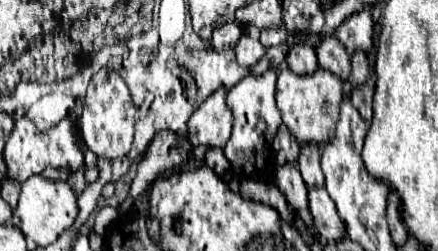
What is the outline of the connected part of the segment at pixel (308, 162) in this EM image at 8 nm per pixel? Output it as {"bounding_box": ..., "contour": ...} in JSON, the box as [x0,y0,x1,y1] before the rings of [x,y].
{"bounding_box":[297,143,325,187],"contour":[[[311,143],[301,145],[301,157],[299,157],[297,167],[299,167],[307,185],[313,185],[313,187],[323,187],[325,185],[319,159],[321,159],[321,147],[319,145],[311,145]]]}

